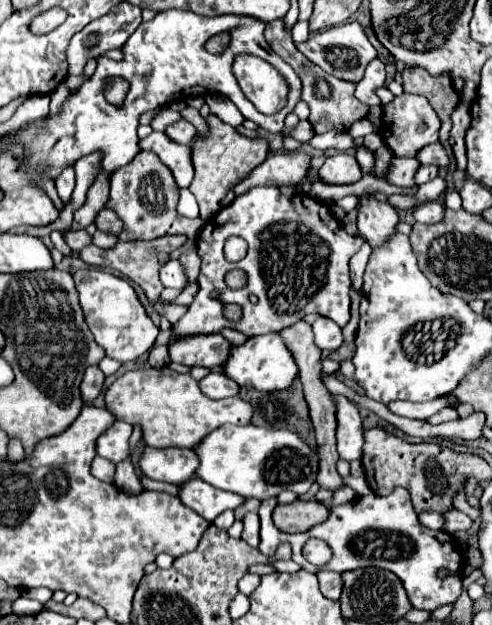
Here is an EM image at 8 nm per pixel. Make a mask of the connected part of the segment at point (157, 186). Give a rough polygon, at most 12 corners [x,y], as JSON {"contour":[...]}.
{"contour":[[153,152],[111,174],[107,206],[131,240],[197,238],[179,188]]}

